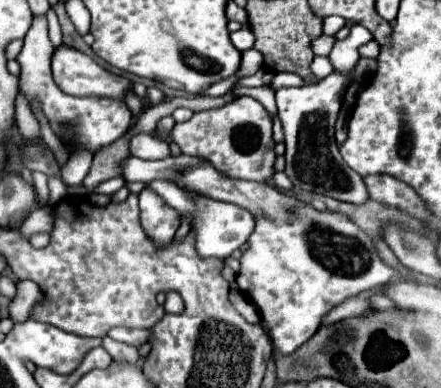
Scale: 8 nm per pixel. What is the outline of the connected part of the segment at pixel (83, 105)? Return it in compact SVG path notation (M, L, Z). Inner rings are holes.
M35 17L31 29L25 35L21 55L17 55L17 63L21 65L19 87L29 97L29 101L33 97L39 97L41 109L49 117L49 123L51 123L53 131L59 133L61 125L73 123L77 139L81 143L85 143L91 153L95 153L99 147L109 145L109 143L117 141L121 135L125 135L125 131L131 127L131 111L127 109L127 105L119 105L119 101L111 101L111 99L103 99L103 97L95 97L95 99L89 97L87 99L87 97L65 95L53 83L51 57L53 57L53 45L51 45L51 41L47 37L47 19L45 17Z

